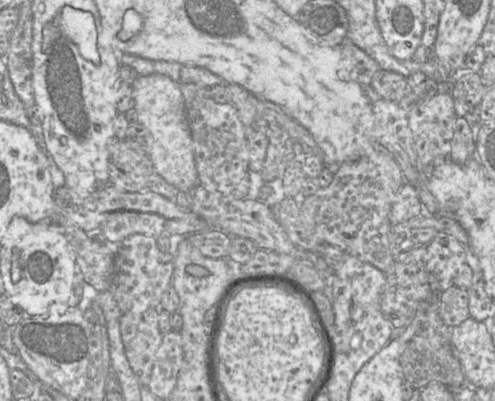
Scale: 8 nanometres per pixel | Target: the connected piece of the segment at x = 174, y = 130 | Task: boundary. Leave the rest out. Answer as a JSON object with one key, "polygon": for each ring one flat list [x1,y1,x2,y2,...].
{"polygon":[[151,74,138,76,132,90,137,122,148,132,148,156,155,171,178,190,191,192,198,184,198,173,180,85,165,75]]}

